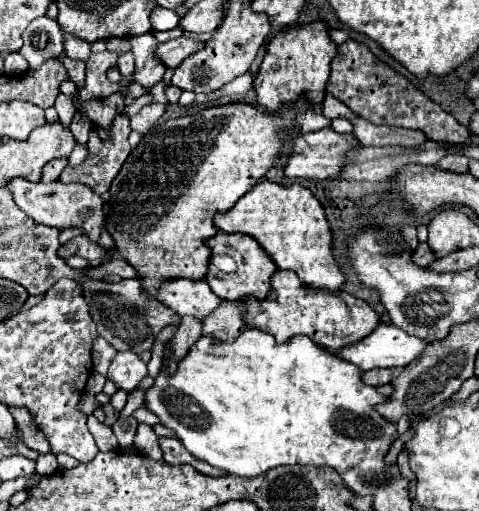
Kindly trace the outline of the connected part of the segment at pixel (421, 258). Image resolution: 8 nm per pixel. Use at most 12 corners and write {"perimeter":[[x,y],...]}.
{"perimeter":[[419,243],[413,261],[417,265],[429,265],[439,259],[427,243]]}

